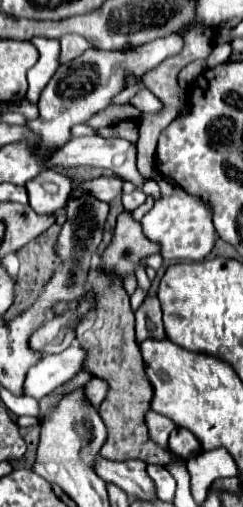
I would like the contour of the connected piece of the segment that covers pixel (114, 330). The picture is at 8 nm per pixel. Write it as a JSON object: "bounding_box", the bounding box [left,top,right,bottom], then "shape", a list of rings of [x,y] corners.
{"bounding_box":[75,268,183,468],"shape":[[[91,268],[87,274],[87,294],[93,294],[95,304],[75,328],[75,336],[81,348],[87,352],[83,370],[89,370],[93,376],[109,384],[107,396],[97,408],[101,420],[107,426],[107,440],[99,454],[109,460],[143,460],[145,464],[157,464],[163,468],[171,466],[175,458],[183,460],[157,446],[149,438],[145,414],[151,410],[153,386],[145,374],[139,344],[135,340],[135,316],[129,306],[129,294],[123,288],[121,276],[101,268]]]}

